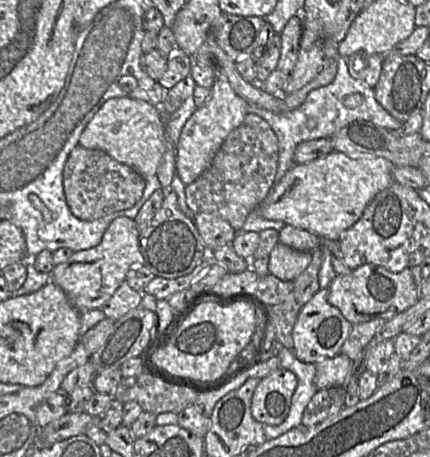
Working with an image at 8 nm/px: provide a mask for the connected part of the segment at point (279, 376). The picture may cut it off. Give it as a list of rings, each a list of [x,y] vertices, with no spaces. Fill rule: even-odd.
[[[282,368],[262,378],[251,400],[253,418],[263,425],[281,424],[289,413],[296,387],[296,375]]]

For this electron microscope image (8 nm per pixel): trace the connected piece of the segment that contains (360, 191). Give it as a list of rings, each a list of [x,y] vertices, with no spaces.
[[[338,151],[304,164],[294,164],[275,184],[260,203],[260,215],[270,221],[282,221],[286,225],[309,231],[322,239],[339,240],[341,234],[352,227],[362,216],[370,201],[393,182],[393,167],[389,160],[381,157],[353,159]]]

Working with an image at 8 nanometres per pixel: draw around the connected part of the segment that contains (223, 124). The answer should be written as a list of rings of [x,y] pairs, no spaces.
[[[216,80],[207,103],[197,107],[183,126],[176,143],[176,173],[187,186],[209,168],[227,136],[244,120],[248,102],[239,96],[226,80]]]

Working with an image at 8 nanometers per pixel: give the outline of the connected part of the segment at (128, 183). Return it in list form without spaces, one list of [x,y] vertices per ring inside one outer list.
[[[79,145],[70,152],[63,169],[66,202],[72,214],[84,221],[132,208],[142,197],[145,185],[145,178],[134,168],[118,162],[102,150]]]

